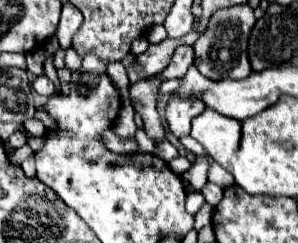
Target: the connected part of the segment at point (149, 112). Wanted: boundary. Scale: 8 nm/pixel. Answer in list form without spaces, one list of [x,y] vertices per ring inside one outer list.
[[[153,76],[153,78],[143,78],[137,84],[129,86],[131,106],[141,116],[147,136],[153,138],[155,142],[165,138],[165,130],[161,126],[161,116],[157,112],[157,96],[159,96],[161,84],[163,84],[163,78]]]

